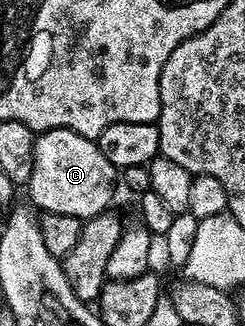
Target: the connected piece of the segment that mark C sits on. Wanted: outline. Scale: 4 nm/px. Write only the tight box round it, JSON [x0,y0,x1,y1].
[29,129,117,221]

